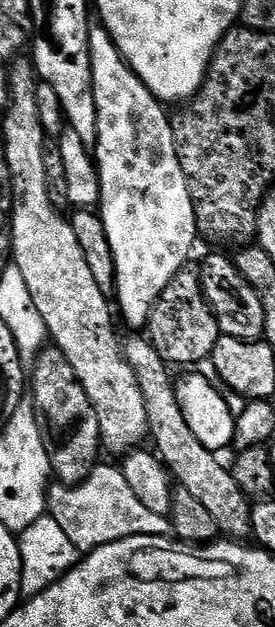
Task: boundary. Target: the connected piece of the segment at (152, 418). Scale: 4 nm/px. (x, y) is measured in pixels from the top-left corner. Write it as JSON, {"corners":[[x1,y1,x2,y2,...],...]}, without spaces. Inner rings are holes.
{"corners":[[130,334,127,340,125,337,124,351,128,366,132,368,132,374,136,376,136,382,140,386,140,394,144,398,144,410,148,412,148,426,150,427,149,439,152,444,154,440,155,446,153,445,153,447,156,449,158,459,162,461,166,471,170,473,180,487,188,490,188,494,195,496,207,508,208,515,216,521,219,533,225,534,235,542,245,541,250,536,250,527,252,526,252,516,250,514,252,501,250,497,244,494,244,490,240,490,240,486,236,486,233,471,227,465,225,468,218,461,219,457,208,451,200,442,200,438,196,438,196,434,192,434,188,422,184,422,182,407,178,405,176,380,175,377,170,377,171,369,164,362,164,358,160,358,160,354,154,349,154,345,142,334]]}

